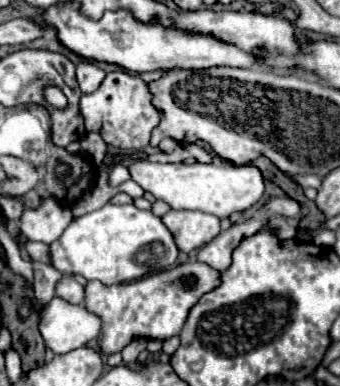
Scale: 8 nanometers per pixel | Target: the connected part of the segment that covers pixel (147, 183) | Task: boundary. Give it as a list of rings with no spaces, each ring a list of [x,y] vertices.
[[[135,162],[129,166],[131,178],[155,198],[167,202],[173,210],[201,210],[217,218],[231,216],[237,210],[247,210],[263,196],[263,176],[255,166],[235,164],[153,164]]]

